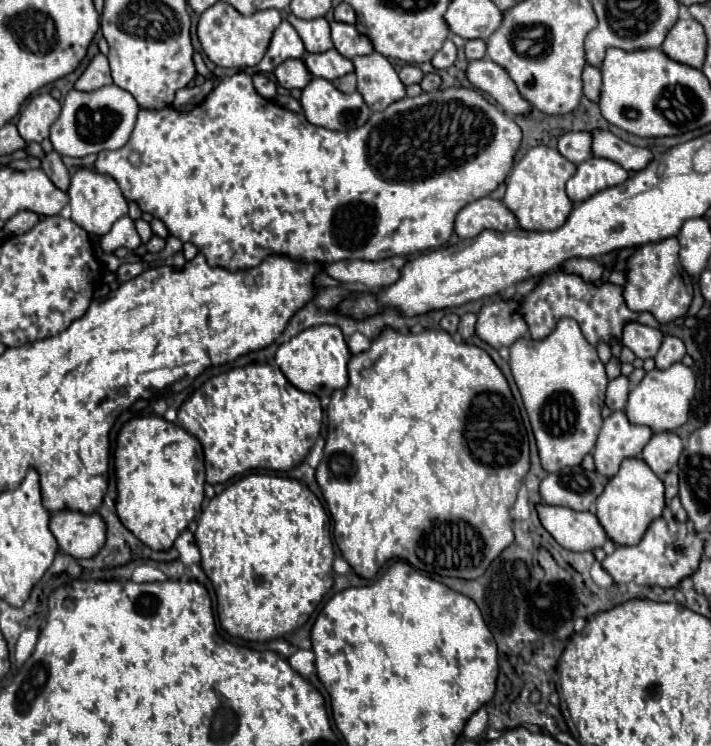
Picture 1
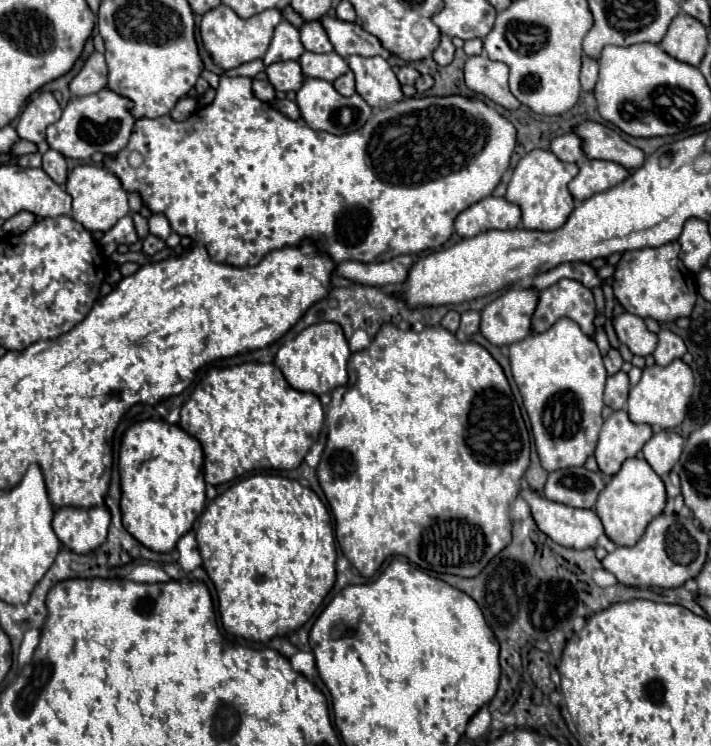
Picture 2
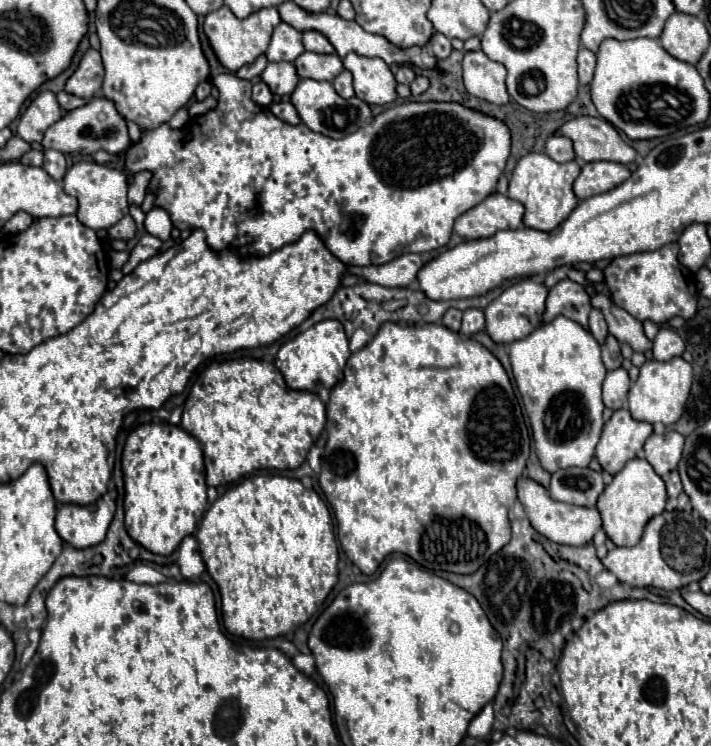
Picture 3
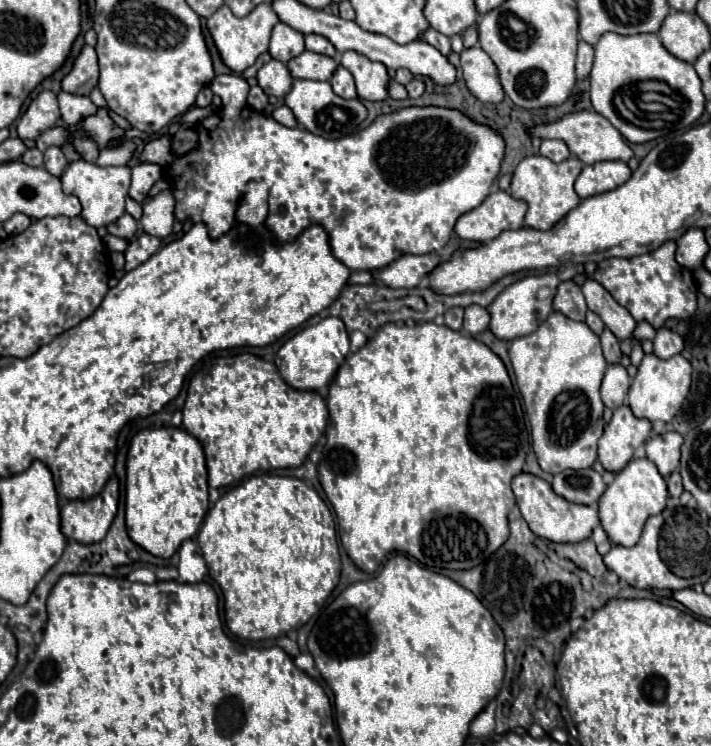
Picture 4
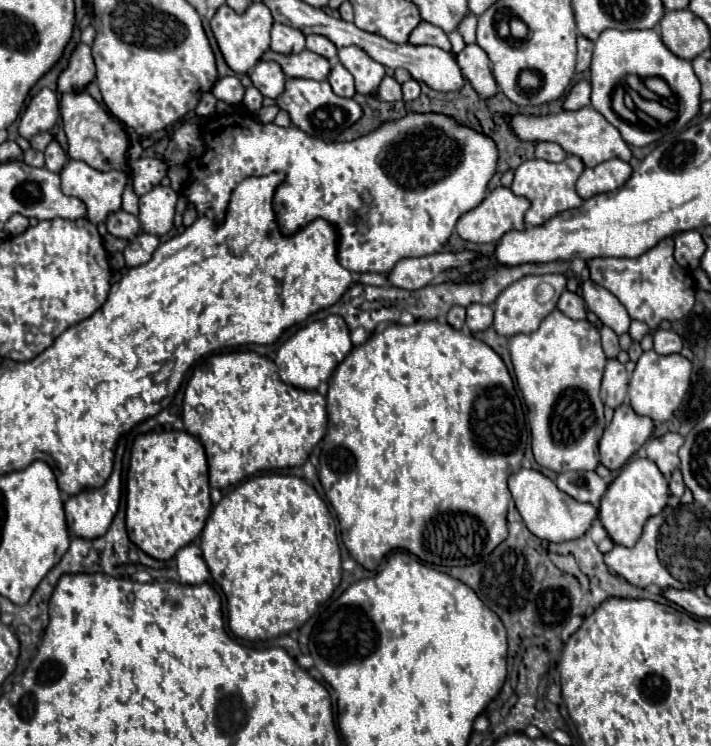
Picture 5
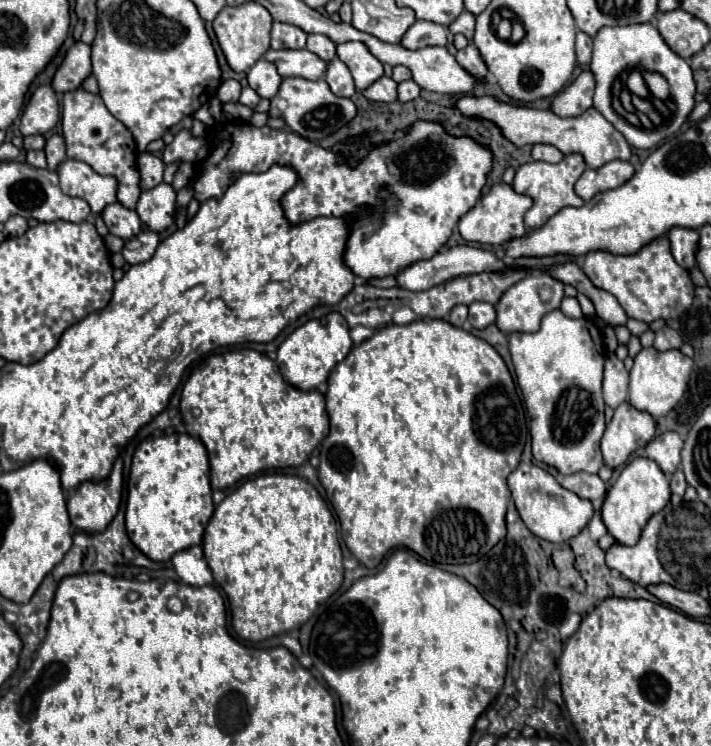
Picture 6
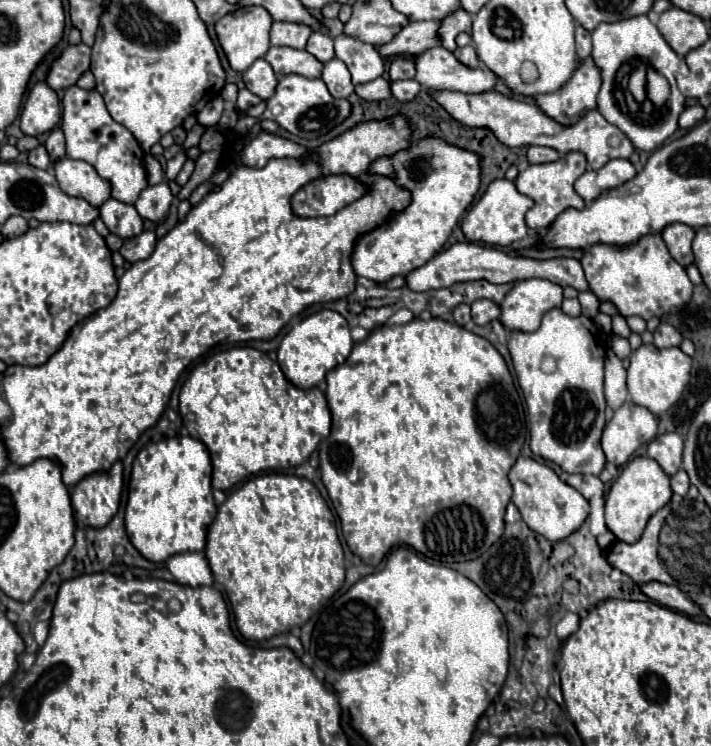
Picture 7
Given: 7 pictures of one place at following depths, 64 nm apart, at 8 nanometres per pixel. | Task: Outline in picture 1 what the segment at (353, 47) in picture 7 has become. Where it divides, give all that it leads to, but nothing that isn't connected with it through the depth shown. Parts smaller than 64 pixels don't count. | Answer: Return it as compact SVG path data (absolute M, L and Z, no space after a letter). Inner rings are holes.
M374 52L368 56L352 58L354 72L358 76L358 92L372 112L388 108L406 96L404 84L386 56Z

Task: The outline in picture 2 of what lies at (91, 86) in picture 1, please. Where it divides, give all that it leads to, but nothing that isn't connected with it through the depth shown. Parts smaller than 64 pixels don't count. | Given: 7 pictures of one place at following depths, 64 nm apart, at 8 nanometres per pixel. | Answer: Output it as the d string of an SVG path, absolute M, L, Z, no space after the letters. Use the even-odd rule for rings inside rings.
M92 52L84 62L82 70L70 82L70 92L72 96L96 94L102 88L106 88L106 80L108 80L108 70L106 70L104 56L100 52Z

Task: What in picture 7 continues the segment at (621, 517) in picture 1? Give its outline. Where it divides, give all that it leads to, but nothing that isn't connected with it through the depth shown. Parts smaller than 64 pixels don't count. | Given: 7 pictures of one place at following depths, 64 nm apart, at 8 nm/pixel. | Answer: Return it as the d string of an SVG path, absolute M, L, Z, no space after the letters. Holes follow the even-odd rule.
M636 456L622 468L620 476L614 480L606 496L606 526L618 540L634 544L642 536L650 516L662 506L666 506L670 498L672 498L670 478L660 468L660 464L656 464L656 460L652 458Z

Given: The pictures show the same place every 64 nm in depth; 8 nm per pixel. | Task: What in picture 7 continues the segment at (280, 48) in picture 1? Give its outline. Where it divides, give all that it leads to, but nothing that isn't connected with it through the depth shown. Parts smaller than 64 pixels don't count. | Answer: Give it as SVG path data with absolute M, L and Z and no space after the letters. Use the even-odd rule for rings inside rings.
M274 22L270 30L272 46L290 46L290 48L304 48L312 28L306 24L296 22Z

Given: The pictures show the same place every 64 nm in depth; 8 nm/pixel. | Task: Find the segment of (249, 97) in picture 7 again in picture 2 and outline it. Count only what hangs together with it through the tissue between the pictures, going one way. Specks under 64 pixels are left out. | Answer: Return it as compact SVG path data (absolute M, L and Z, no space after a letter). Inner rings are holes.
M254 80L252 90L254 90L254 96L262 102L272 102L276 96L274 88L272 88L272 84L268 84L268 80Z

